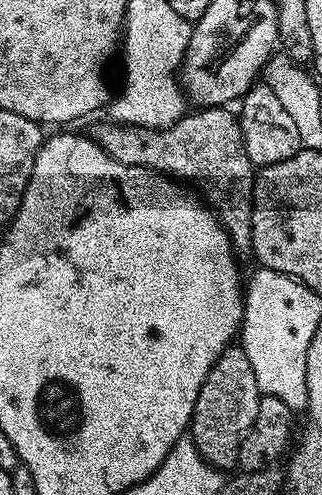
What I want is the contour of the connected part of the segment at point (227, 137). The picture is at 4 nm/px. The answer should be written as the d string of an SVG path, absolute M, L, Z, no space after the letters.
M203 106L195 113L185 114L175 124L162 130L157 128L138 128L136 124L117 124L106 122L99 124L92 132L90 139L99 145L99 149L109 158L121 162L126 168L149 168L168 178L174 178L188 185L196 184L198 195L208 208L219 218L219 223L231 237L236 253L251 252L251 199L257 175L256 165L249 162L243 145L243 135L239 129L239 117L227 106Z

